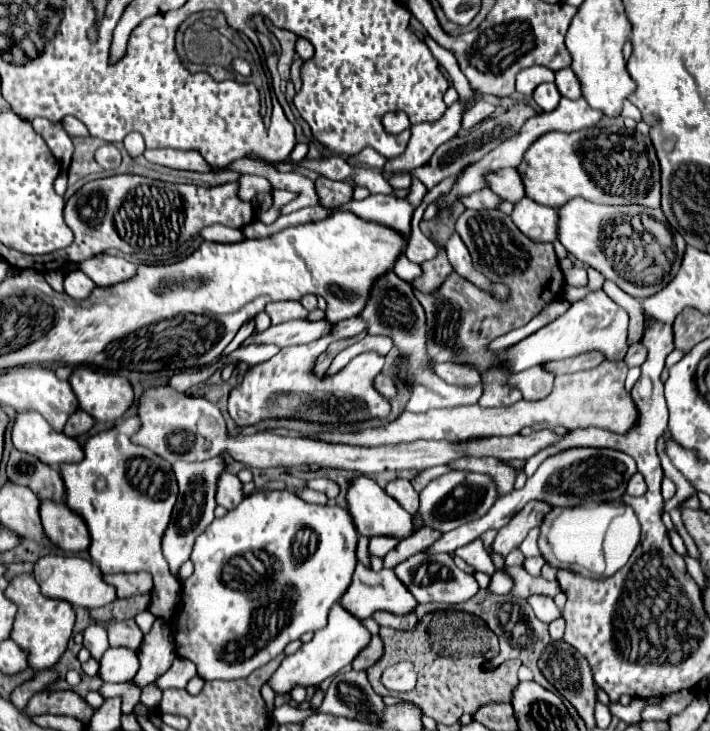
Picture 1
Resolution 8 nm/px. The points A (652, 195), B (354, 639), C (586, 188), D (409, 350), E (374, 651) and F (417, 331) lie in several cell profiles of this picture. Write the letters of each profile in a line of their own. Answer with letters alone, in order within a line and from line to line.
A C
B
D F
E

